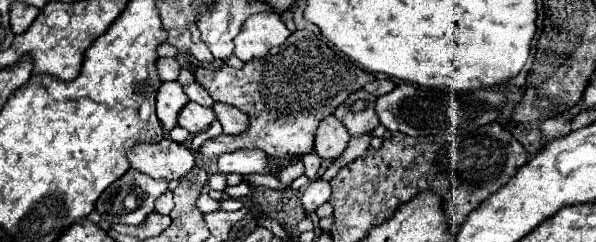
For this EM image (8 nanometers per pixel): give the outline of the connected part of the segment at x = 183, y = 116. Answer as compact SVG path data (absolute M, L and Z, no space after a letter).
M188 101L188 105L184 105L184 111L180 111L178 115L178 125L186 127L192 135L204 131L210 127L210 123L214 121L214 111L208 107L200 107L198 103Z

